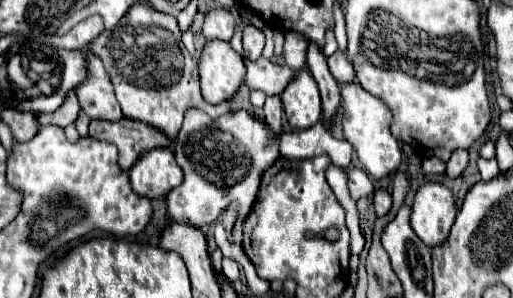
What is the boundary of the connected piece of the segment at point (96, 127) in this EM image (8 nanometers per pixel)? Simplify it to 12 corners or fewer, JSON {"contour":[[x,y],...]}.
{"contour":[[126,117],[90,121],[90,135],[118,147],[128,171],[142,153],[170,147],[164,133]]}

